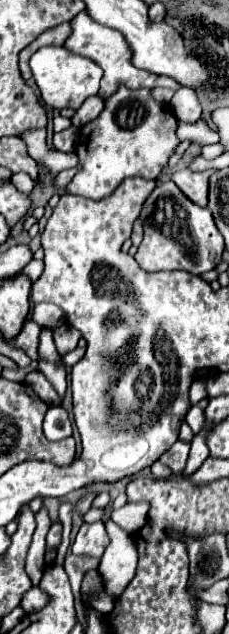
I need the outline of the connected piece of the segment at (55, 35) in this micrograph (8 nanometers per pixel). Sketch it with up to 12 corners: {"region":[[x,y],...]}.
{"region":[[63,22],[35,38],[21,54],[21,74],[31,78],[29,58],[49,44],[65,44],[71,24]]}

